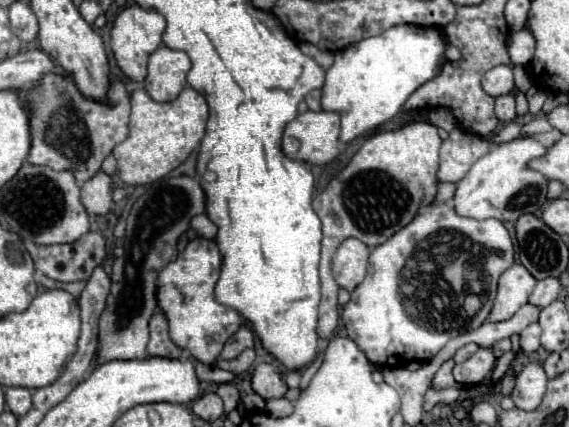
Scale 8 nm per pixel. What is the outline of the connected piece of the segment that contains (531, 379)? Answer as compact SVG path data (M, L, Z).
M540 363L526 365L516 377L516 385L512 391L514 405L524 411L536 409L546 393L546 383L548 383L548 377Z

